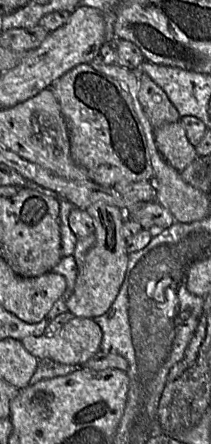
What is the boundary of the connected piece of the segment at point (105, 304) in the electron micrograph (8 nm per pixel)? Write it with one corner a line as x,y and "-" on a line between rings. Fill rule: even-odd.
101,202
91,205
86,211
92,217
96,240
78,270
73,293
67,301
67,308
75,317
95,319
110,309
125,277
129,253
122,230
126,213

